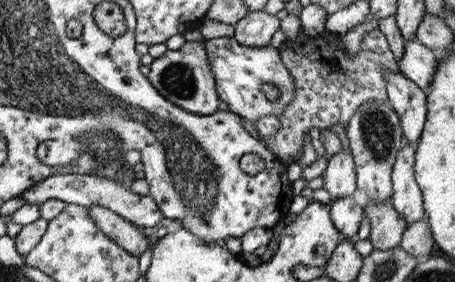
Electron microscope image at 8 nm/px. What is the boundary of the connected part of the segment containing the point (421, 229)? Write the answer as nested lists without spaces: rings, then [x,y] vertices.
[[[423,216],[422,219],[416,219],[405,227],[398,244],[407,255],[420,258],[419,262],[421,263],[429,256],[428,254],[434,243],[430,225]]]

